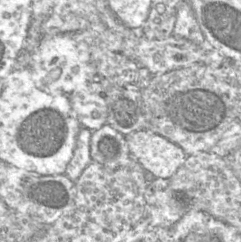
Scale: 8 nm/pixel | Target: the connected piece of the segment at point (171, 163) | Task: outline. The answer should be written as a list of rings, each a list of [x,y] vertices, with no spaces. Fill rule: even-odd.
[[[142,129],[126,136],[131,157],[156,179],[169,180],[184,163],[184,150],[151,131]]]

